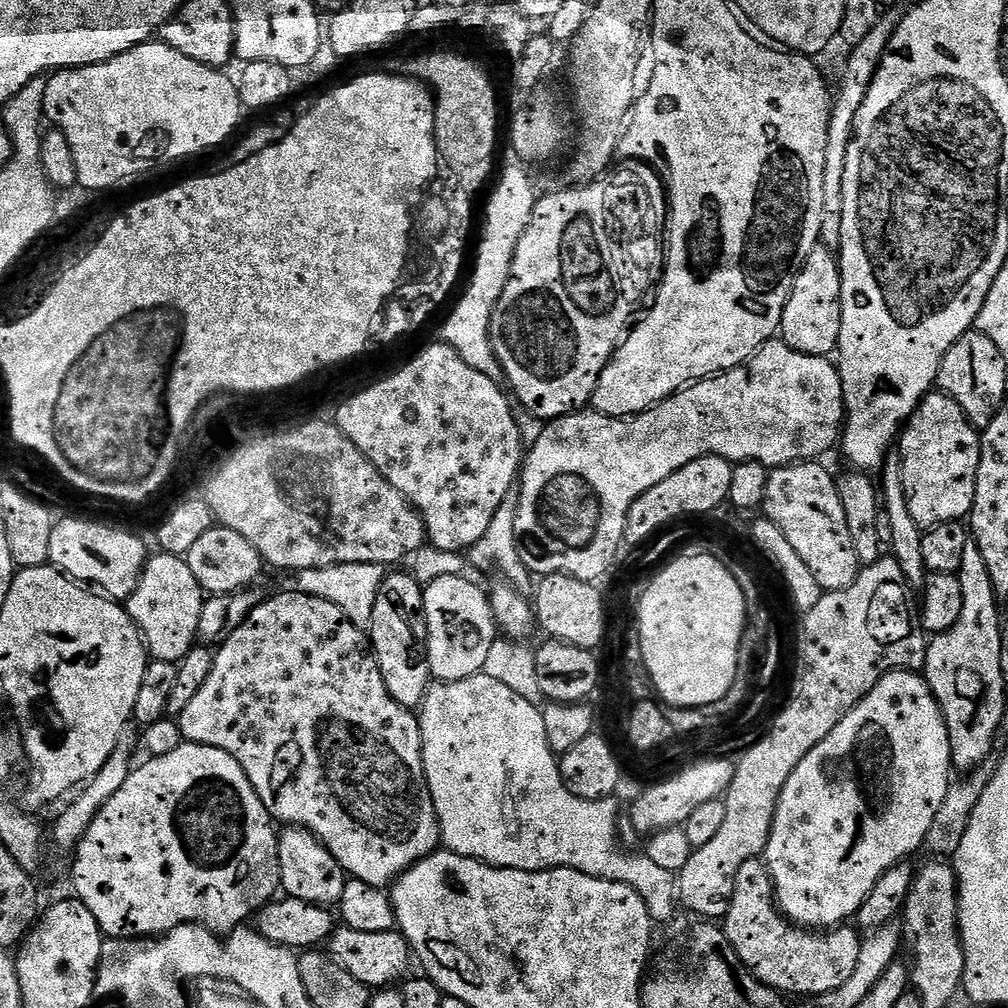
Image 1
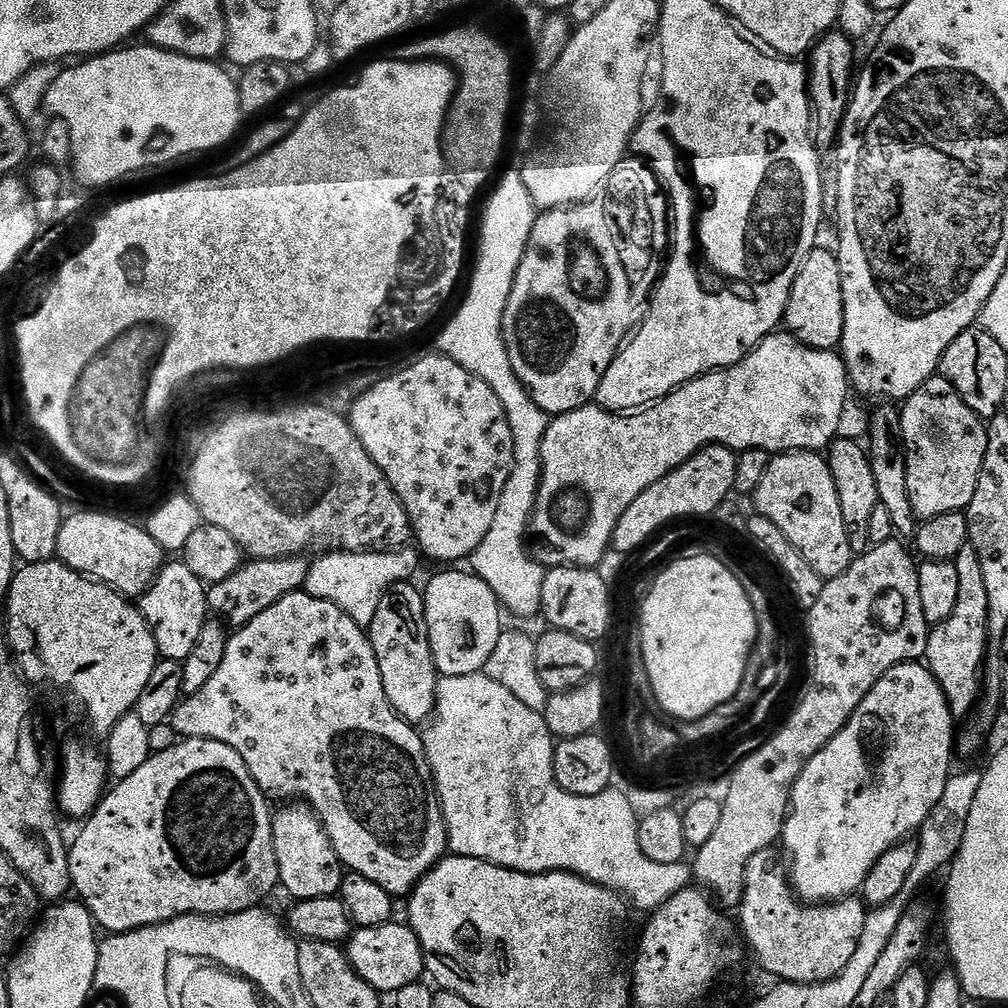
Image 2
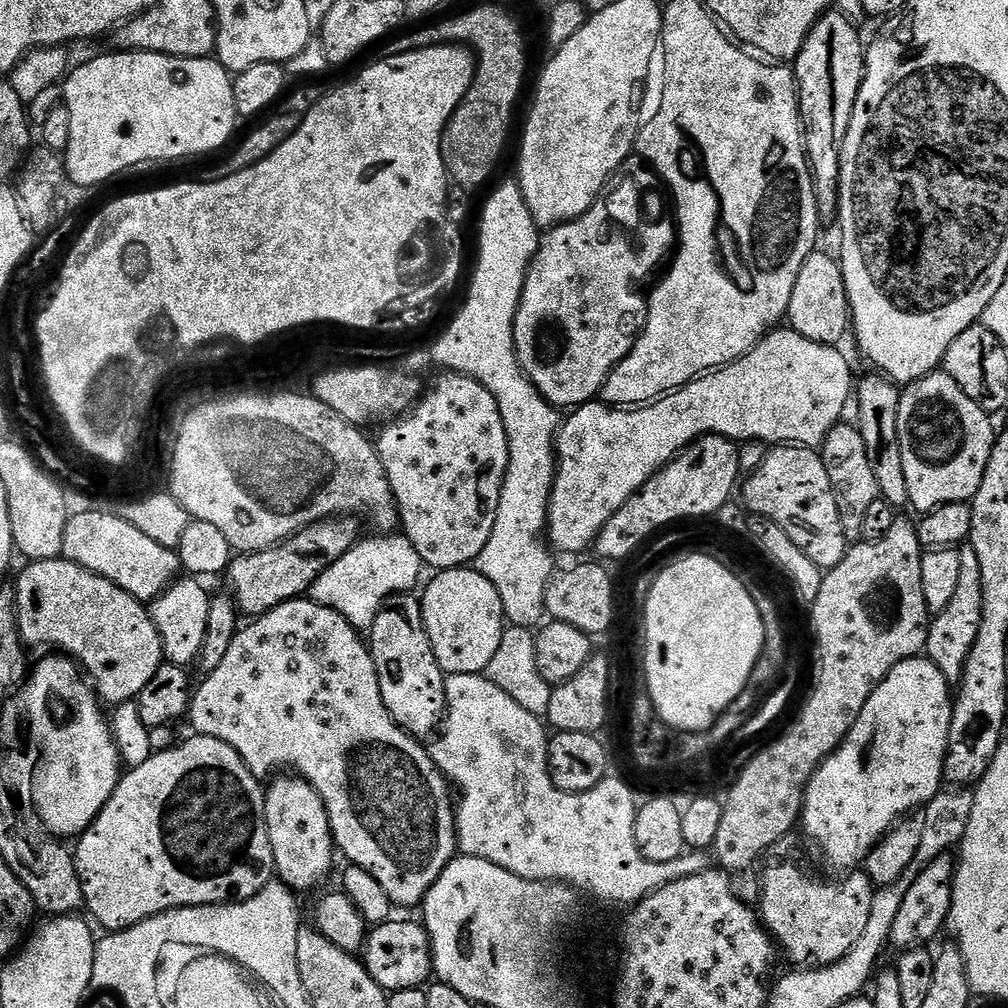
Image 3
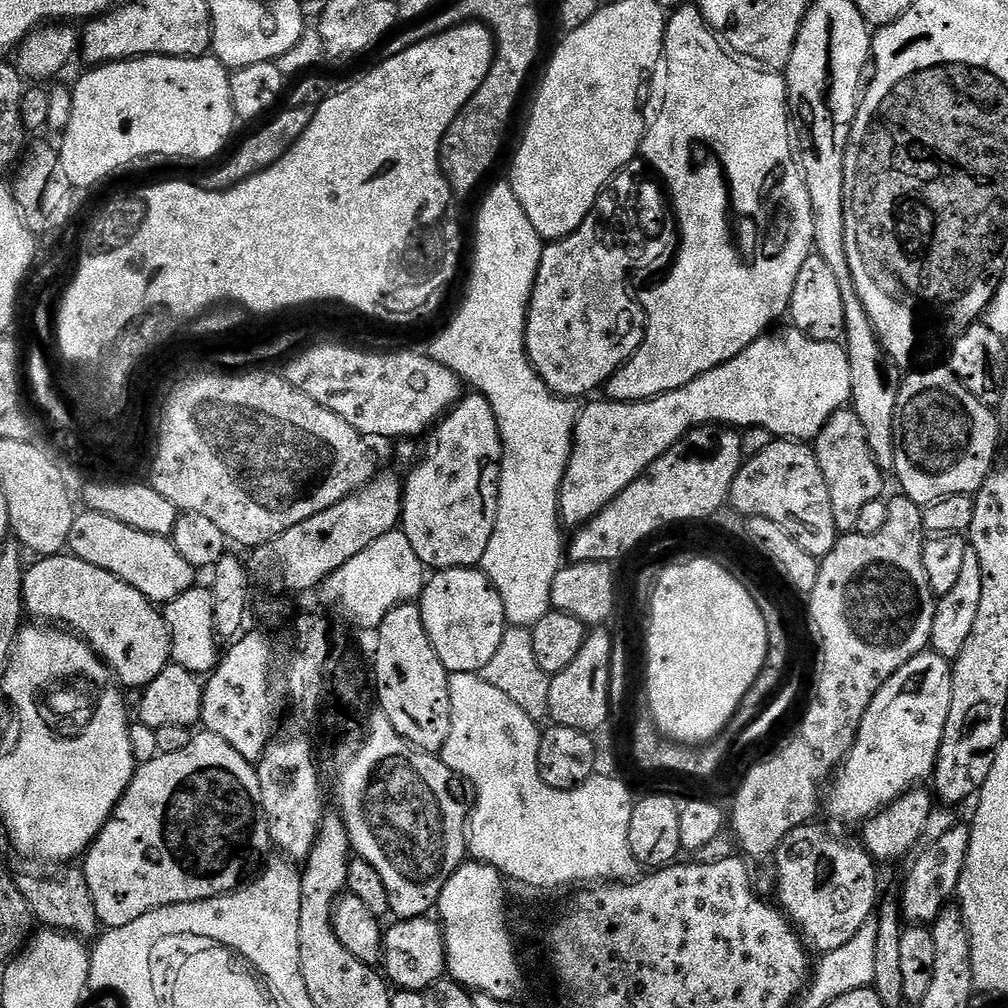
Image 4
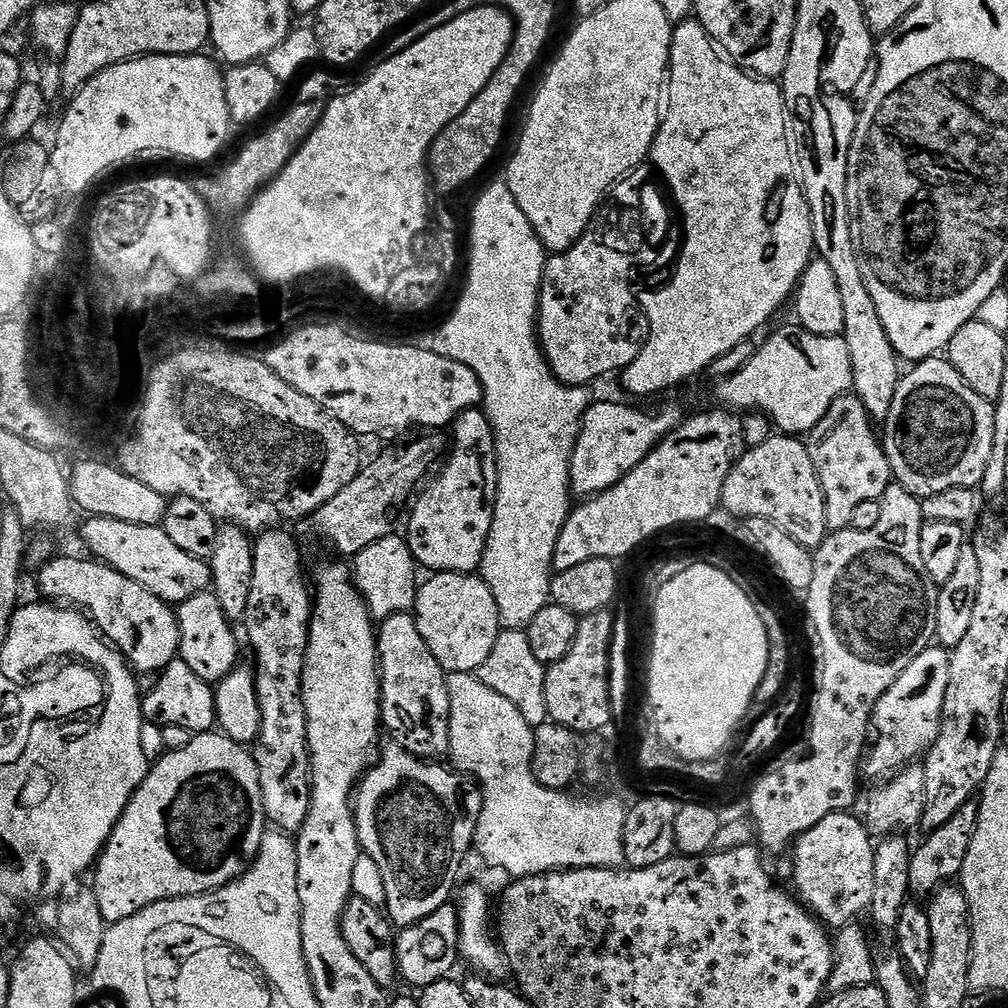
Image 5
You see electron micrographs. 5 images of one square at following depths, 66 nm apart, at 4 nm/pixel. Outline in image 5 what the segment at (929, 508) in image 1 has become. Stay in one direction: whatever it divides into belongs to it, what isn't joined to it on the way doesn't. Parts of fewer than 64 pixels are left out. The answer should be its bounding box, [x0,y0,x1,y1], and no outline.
[882,358,994,498]

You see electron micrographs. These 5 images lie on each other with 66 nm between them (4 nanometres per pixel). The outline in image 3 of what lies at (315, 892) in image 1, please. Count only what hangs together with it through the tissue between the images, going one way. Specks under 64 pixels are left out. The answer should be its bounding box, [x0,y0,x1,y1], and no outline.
[264,774,334,894]

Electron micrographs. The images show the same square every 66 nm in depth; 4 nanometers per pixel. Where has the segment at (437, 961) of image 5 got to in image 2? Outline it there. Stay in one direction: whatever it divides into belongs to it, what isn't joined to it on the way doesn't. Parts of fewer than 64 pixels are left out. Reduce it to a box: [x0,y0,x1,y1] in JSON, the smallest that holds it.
[346,922,425,994]

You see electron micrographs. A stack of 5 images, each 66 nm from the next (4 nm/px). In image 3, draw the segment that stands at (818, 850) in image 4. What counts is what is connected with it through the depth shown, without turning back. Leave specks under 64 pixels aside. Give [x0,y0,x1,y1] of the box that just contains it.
[758,839,874,970]

